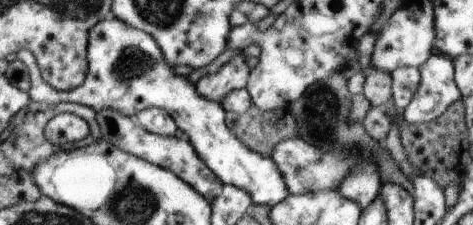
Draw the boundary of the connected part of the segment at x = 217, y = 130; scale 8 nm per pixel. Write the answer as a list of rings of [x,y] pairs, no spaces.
[[[112,17],[102,20],[92,29],[88,46],[88,77],[84,85],[72,91],[60,91],[50,85],[43,76],[35,53],[30,50],[19,51],[18,59],[24,61],[30,69],[32,89],[29,93],[36,102],[50,105],[72,102],[92,107],[97,112],[114,109],[128,117],[136,117],[148,108],[165,109],[179,128],[188,133],[199,156],[211,166],[223,183],[248,191],[254,199],[254,205],[276,207],[291,194],[282,171],[278,169],[278,163],[272,157],[248,149],[228,129],[226,110],[221,102],[202,97],[197,85],[189,77],[174,74],[155,37],[121,19]]]

